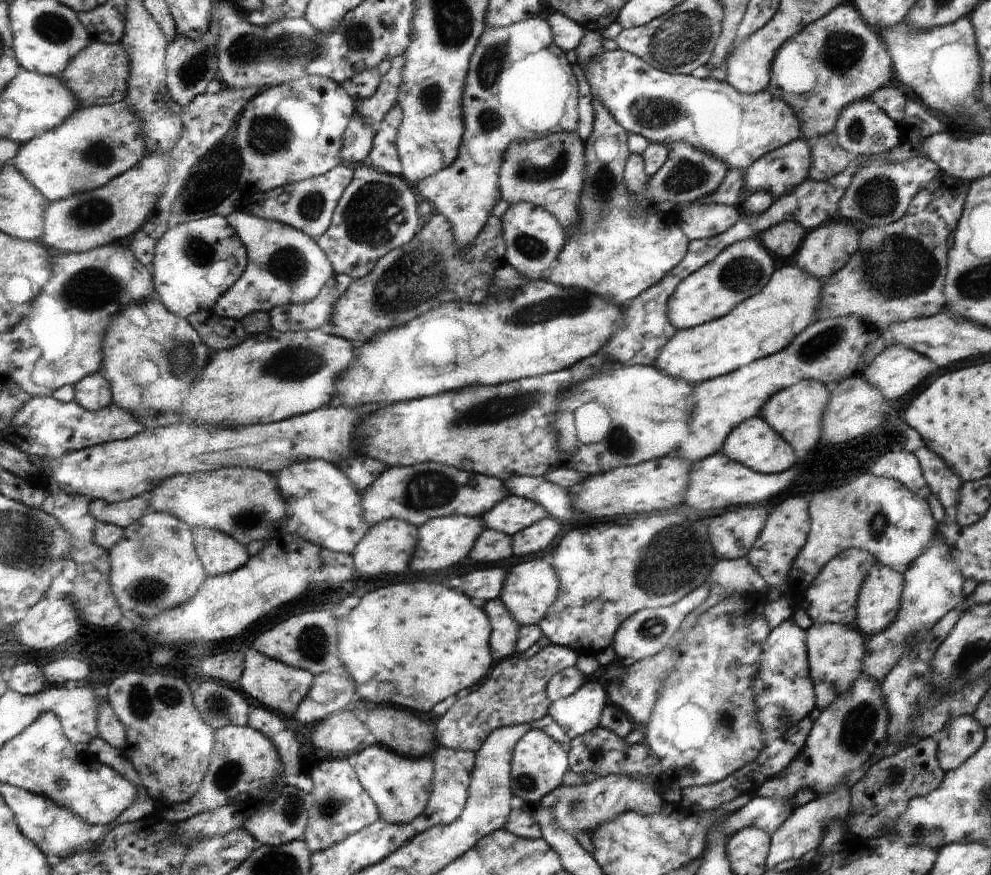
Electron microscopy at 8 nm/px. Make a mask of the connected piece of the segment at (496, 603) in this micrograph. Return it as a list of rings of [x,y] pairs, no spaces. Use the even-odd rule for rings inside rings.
[[[494,599],[484,604],[484,612],[492,616],[491,624],[496,624],[496,632],[491,632],[492,650],[496,652],[496,662],[508,659],[510,654],[514,654],[514,648],[518,643],[518,630],[521,626],[512,618],[511,612],[508,612],[507,605],[503,600]]]

